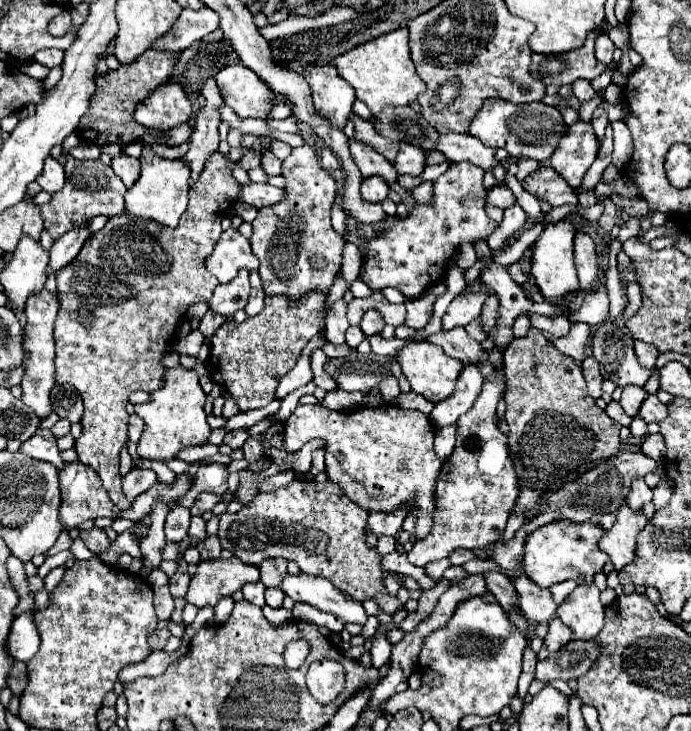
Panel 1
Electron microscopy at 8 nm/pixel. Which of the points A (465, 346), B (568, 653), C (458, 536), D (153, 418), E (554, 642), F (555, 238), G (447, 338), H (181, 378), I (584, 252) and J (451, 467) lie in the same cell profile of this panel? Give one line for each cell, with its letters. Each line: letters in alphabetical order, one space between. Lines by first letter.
A G
B
C J
D H
E
F
I

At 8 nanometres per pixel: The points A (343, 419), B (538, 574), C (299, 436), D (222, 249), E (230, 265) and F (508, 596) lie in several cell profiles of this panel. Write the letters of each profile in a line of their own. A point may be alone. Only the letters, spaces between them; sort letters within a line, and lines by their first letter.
A C
B
D E
F

